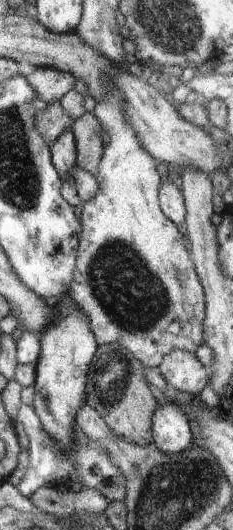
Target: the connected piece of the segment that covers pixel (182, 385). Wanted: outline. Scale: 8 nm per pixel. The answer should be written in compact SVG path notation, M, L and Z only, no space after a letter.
M180 349L169 352L157 366L171 390L199 394L209 382L210 370L193 353Z

